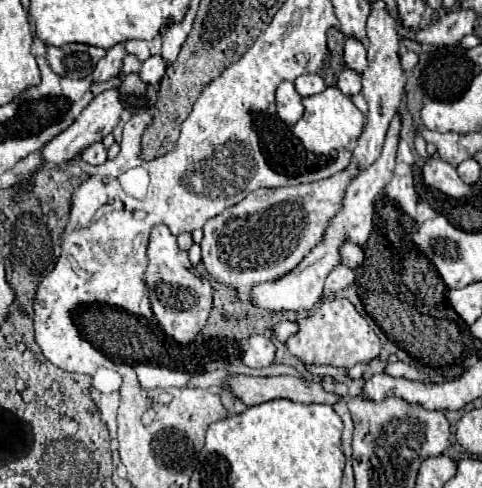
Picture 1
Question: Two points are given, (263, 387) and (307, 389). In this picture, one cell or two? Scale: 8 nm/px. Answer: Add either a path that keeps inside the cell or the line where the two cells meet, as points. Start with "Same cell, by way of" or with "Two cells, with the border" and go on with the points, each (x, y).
Same cell, by way of (285, 382)

